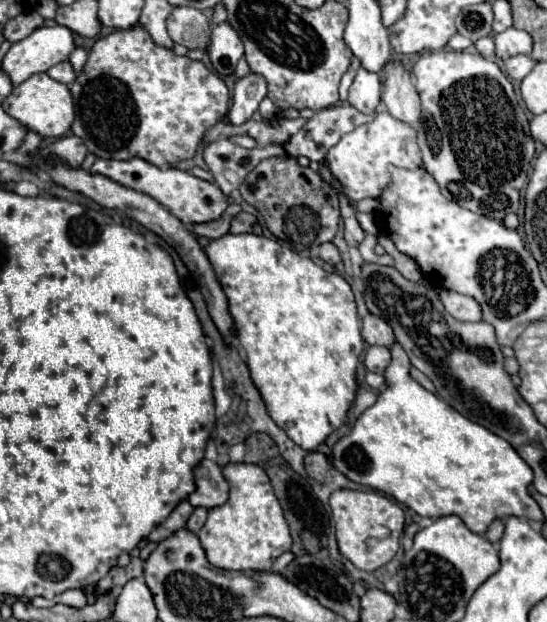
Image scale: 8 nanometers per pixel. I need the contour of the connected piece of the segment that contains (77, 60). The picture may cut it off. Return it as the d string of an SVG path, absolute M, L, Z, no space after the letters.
M77 47L77 49L71 53L69 61L71 61L71 65L73 65L73 69L75 69L77 73L83 69L87 57L89 57L89 49L85 49L85 47Z

